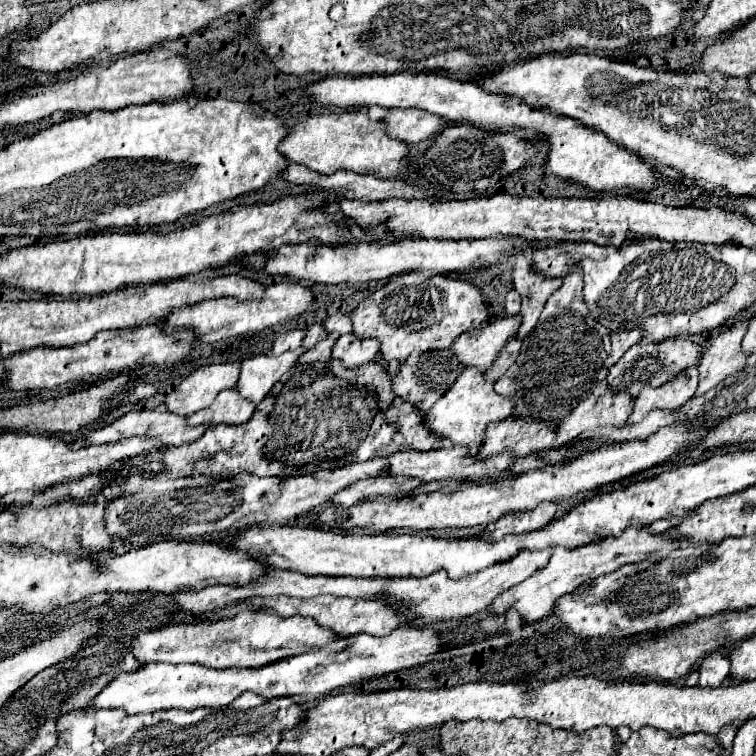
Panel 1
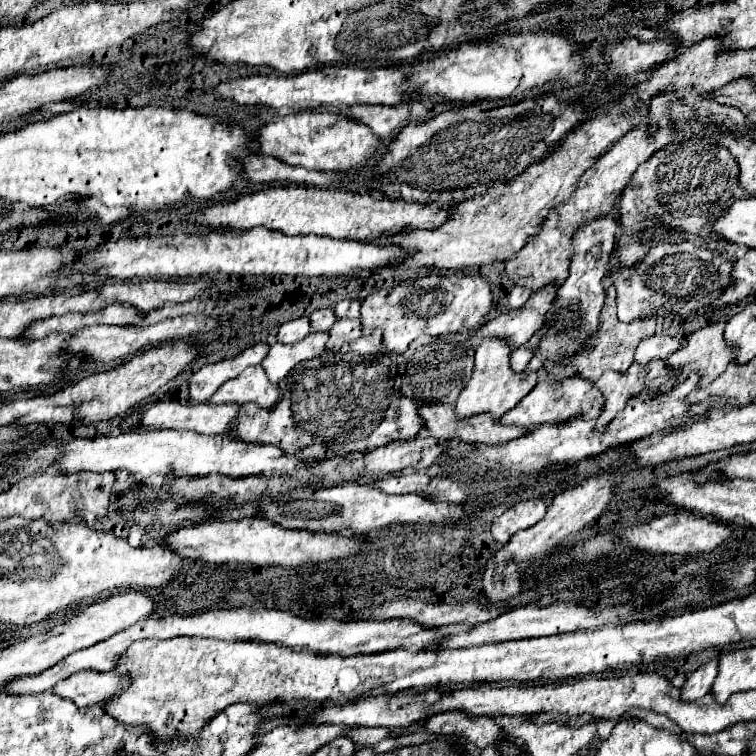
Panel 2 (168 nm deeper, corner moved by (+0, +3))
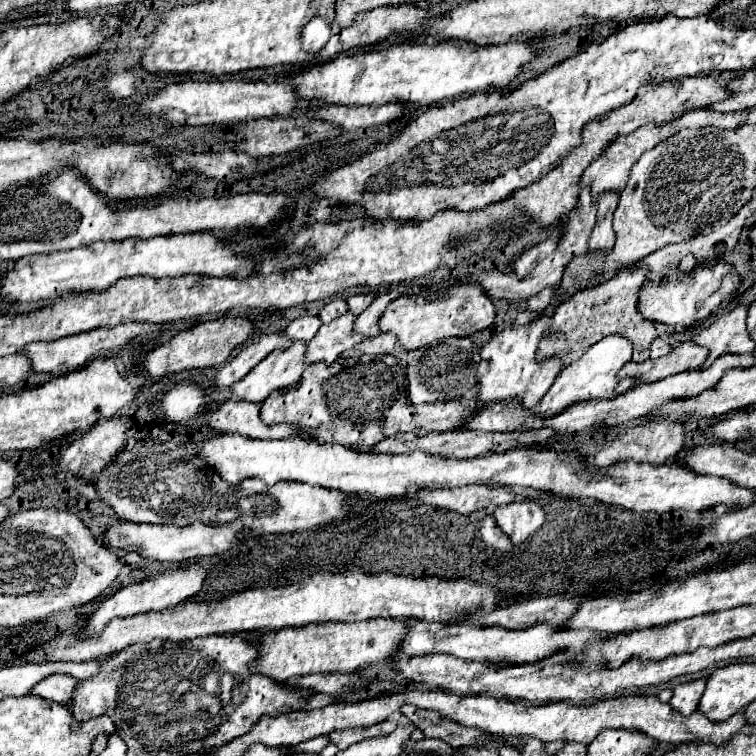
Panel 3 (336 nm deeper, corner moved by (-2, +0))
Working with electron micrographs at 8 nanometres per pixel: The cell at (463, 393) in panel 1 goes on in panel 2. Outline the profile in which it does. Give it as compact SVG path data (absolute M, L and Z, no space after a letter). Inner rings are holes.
M483 339L483 343L475 351L475 369L469 379L469 385L461 391L457 403L455 403L455 417L457 419L469 419L473 415L489 413L497 421L505 411L513 409L537 383L537 373L519 375L513 373L509 367L509 353L511 349L503 339Z

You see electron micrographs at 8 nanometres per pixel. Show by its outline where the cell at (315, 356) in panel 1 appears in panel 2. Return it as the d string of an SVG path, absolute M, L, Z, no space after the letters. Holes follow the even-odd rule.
M337 319L335 321L335 325L331 327L331 331L329 331L329 341L327 341L327 351L339 351L339 347L343 345L343 343L349 343L349 341L353 341L353 339L359 339L363 333L361 333L361 321L359 319L355 319L355 321L351 321L351 319Z

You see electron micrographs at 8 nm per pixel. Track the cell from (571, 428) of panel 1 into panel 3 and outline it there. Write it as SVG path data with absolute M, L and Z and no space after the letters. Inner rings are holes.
M685 342L679 348L671 350L667 356L657 358L653 362L653 368L649 364L649 368L643 370L641 364L629 362L621 370L621 376L635 376L637 384L641 384L641 382L653 382L653 380L659 380L659 378L665 378L665 376L689 370L689 368L701 368L703 362L707 360L707 354L709 354L707 348L697 346L693 342Z

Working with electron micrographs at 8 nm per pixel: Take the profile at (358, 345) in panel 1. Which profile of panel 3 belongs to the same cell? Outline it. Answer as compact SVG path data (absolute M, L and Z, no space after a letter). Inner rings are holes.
M385 332L385 334L379 334L375 338L369 338L357 346L353 346L351 350L343 352L341 356L343 358L359 358L363 354L369 354L369 356L377 356L377 354L391 354L393 348L395 348L395 342L397 342L397 336L391 334L391 332Z

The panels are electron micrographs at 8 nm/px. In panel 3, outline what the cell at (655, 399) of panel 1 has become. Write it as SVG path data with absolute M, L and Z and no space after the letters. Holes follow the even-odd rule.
M739 304L729 314L717 318L711 326L703 328L699 334L693 336L695 344L711 350L705 364L711 364L717 356L725 352L745 354L755 350L755 344L747 332L747 310L747 304Z

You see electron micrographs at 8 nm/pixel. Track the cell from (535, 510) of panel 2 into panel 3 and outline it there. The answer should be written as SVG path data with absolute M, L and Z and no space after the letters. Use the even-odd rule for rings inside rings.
M525 500L525 502L513 502L507 506L499 506L493 512L497 526L511 538L511 542L519 544L525 538L529 538L533 532L537 532L541 528L541 524L545 522L545 512L543 508L533 502L533 500Z

